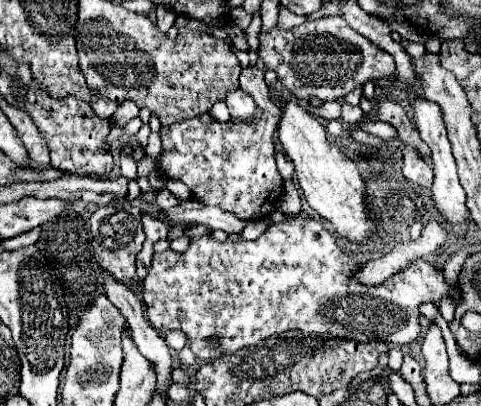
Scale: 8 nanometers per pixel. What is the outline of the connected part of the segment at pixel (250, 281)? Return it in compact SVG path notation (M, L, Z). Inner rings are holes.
M302 211L298 215L290 215L286 223L270 225L254 241L226 239L224 243L220 243L214 241L210 235L204 235L200 239L192 239L188 251L184 253L174 253L172 249L164 253L154 253L150 273L144 279L142 301L148 307L148 321L152 323L152 327L164 333L172 329L182 329L190 339L194 355L202 361L212 361L222 353L258 345L270 335L282 335L290 329L302 331L302 337L344 337L360 343L378 339L392 345L412 343L420 333L420 303L438 303L446 295L458 299L458 287L450 287L444 281L442 271L432 267L432 263L426 259L412 261L402 273L396 273L378 287L366 287L358 281L352 281L350 273L354 269L356 261L350 255L342 253L322 221L312 219L310 213ZM214 335L220 339L218 349L206 345L206 339Z

